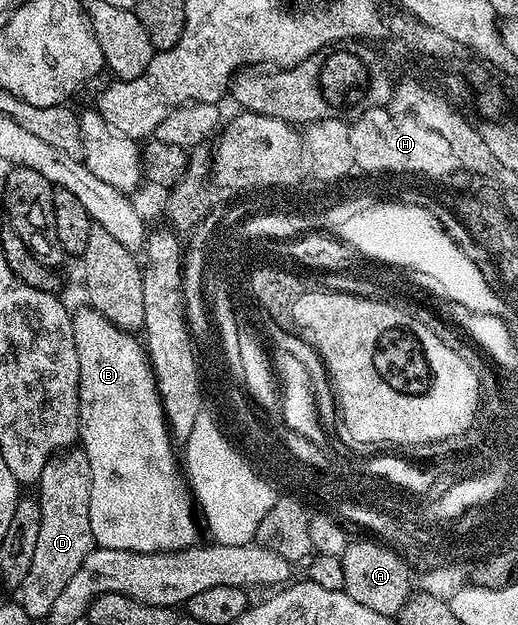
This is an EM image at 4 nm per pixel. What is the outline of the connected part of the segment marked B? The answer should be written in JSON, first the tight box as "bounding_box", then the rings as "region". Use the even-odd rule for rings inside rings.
{"bounding_box":[71,306,195,552],"region":[[[82,306],[83,308],[74,309],[71,312],[71,325],[73,326],[73,334],[75,335],[75,345],[77,346],[77,358],[79,359],[79,440],[83,452],[87,456],[89,462],[89,474],[91,475],[91,489],[89,490],[89,526],[93,530],[93,538],[96,545],[101,548],[108,548],[109,550],[129,550],[130,552],[180,552],[185,547],[185,542],[191,536],[191,527],[194,526],[195,520],[191,517],[191,508],[193,512],[193,497],[189,491],[189,485],[185,479],[184,469],[181,467],[180,457],[177,455],[176,445],[173,443],[171,429],[167,423],[167,415],[163,412],[163,403],[159,397],[159,387],[155,381],[155,372],[151,368],[151,357],[148,355],[144,341],[138,335],[124,332],[123,329],[118,328],[113,322],[109,322],[109,318],[105,318],[96,308],[90,306]]]}

